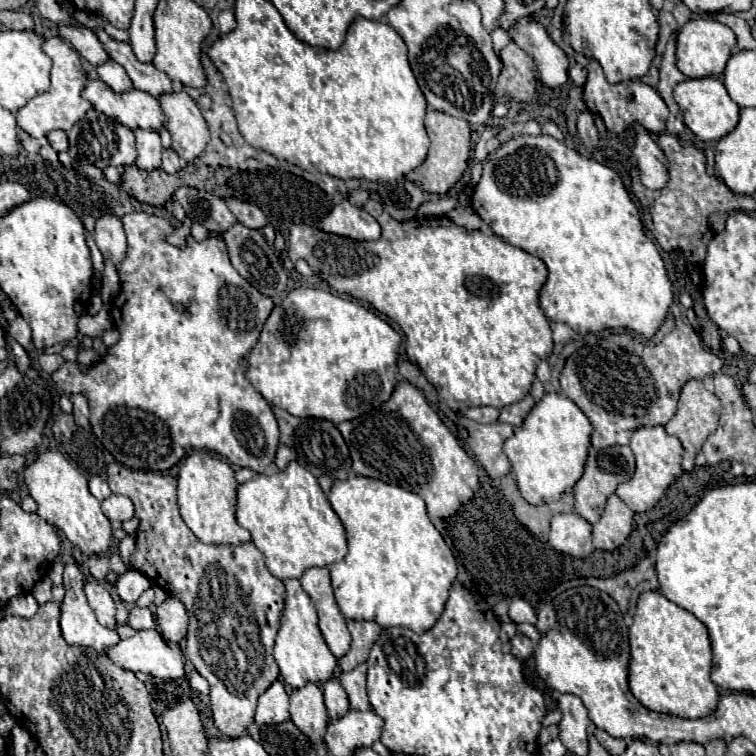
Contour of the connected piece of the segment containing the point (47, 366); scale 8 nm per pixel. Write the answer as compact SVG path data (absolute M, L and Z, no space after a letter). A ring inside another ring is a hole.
M42 353L42 355L38 357L38 365L40 365L46 373L54 373L62 363L64 363L64 359L62 359L60 355L46 355L46 353Z

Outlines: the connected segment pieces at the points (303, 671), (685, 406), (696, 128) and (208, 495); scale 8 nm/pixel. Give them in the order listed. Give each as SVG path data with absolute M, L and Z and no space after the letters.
M284 579L284 587L286 587L286 601L284 601L284 611L282 611L276 643L274 643L274 659L280 667L280 675L290 687L300 687L306 681L324 683L332 677L336 669L336 657L330 653L318 629L316 607L312 599L304 593L298 579Z
M690 379L680 393L680 401L678 401L678 409L676 415L666 423L666 431L674 437L680 439L682 447L684 447L684 455L682 455L682 469L690 471L694 467L694 457L700 451L702 443L706 441L706 437L710 433L716 431L718 425L718 415L720 415L720 401L714 393L706 391L706 387L702 385L702 381Z
M704 77L704 79L686 79L674 87L674 99L680 105L680 111L684 115L686 127L702 141L718 141L736 125L736 117L740 117L740 107L728 97L724 85L720 79Z
M194 451L182 461L178 471L178 507L184 523L202 543L250 541L250 533L242 529L234 517L236 487L238 481L234 479L232 467L208 451Z

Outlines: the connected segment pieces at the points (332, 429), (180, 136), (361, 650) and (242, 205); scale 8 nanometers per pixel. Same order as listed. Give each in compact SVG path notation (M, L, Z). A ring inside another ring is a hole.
M272 407L278 427L280 427L280 443L278 443L278 453L276 453L276 467L284 469L288 465L288 461L298 461L304 469L308 469L314 477L320 475L330 475L332 479L346 479L352 471L352 461L350 461L350 453L348 447L340 435L340 431L336 429L336 425L332 421L326 419L314 419L314 417L294 417L284 409Z
M186 91L162 93L158 97L158 103L168 121L166 129L172 137L172 149L182 159L192 163L192 159L196 159L210 141L208 125L198 105L188 97Z
M350 619L346 623L348 623L350 635L352 635L352 645L350 645L350 651L342 659L338 659L338 665L342 667L342 671L354 669L356 665L364 663L368 659L372 643L376 641L376 637L382 631L382 627L374 621L352 621Z
M226 197L224 201L242 225L250 225L250 229L262 229L262 225L266 225L266 215L262 213L262 209L258 205L240 201L236 197Z

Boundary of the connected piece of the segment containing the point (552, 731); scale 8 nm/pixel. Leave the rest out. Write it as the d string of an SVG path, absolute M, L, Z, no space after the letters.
M550 725L550 727L542 727L540 729L540 735L538 735L538 743L540 745L546 745L550 741L558 739L558 727L556 725Z

